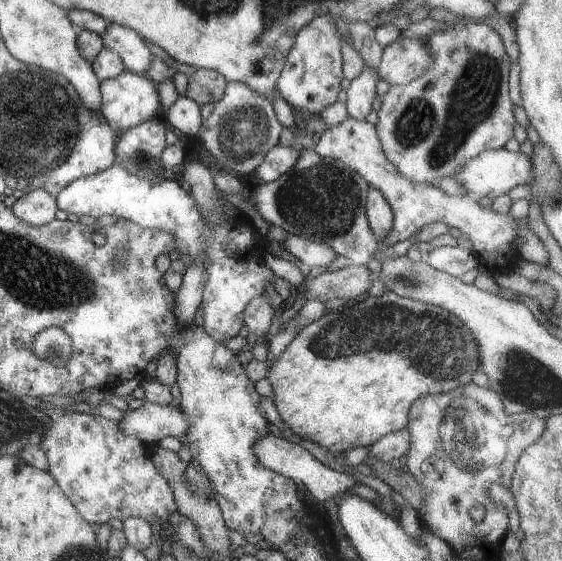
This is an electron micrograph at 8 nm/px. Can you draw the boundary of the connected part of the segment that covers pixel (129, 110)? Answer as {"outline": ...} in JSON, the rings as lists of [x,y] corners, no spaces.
{"outline":[[[125,70],[116,78],[101,81],[102,106],[100,110],[108,124],[118,128],[120,132],[134,128],[154,117],[156,110],[160,108],[158,90],[158,85],[145,74]]]}

